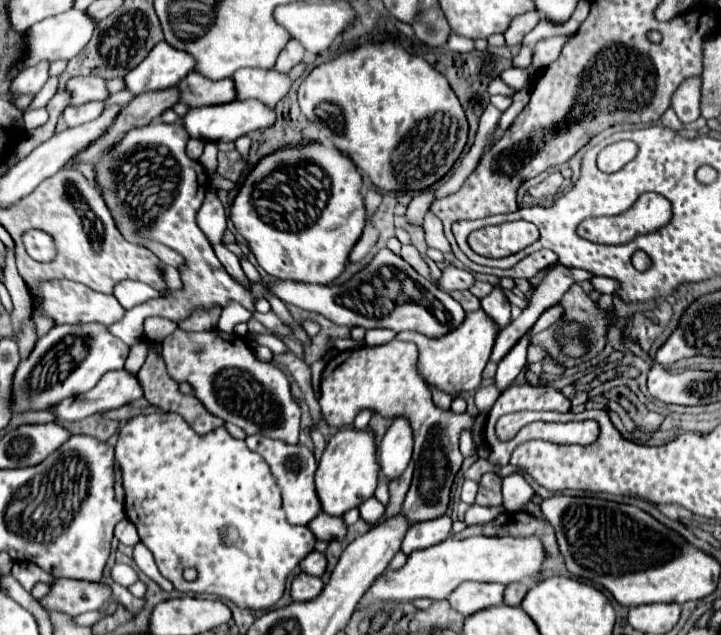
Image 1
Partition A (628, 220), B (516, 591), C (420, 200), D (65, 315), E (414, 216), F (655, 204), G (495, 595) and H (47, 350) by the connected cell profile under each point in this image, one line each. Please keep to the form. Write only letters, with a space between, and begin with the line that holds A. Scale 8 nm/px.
A F
B
C E
D
G
H

